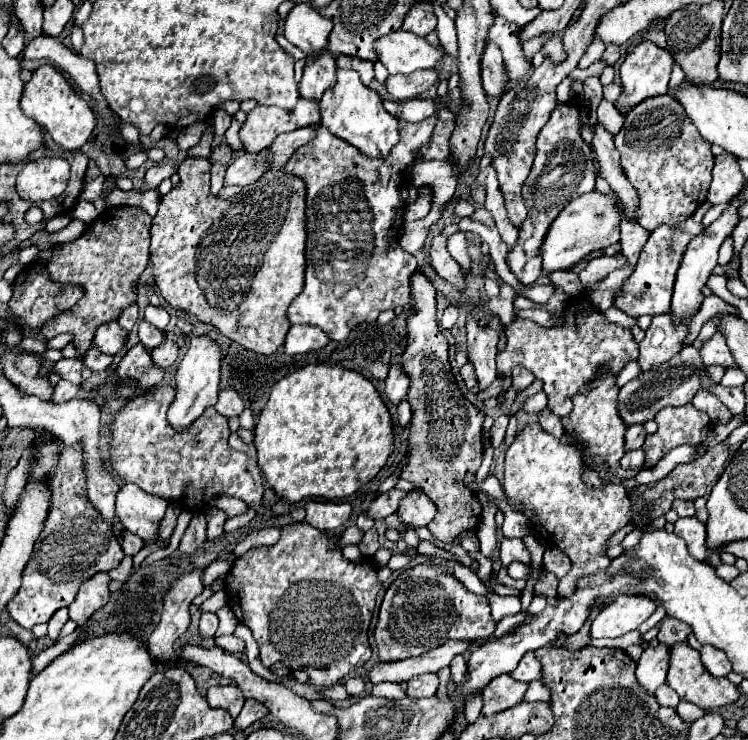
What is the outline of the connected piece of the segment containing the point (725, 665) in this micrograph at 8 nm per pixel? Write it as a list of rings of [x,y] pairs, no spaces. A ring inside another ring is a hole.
[[[702,646],[700,658],[702,658],[702,664],[706,666],[706,670],[708,670],[712,676],[728,676],[728,674],[732,672],[730,660],[728,660],[718,648]]]

